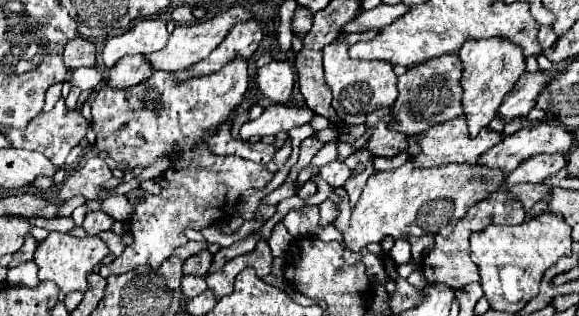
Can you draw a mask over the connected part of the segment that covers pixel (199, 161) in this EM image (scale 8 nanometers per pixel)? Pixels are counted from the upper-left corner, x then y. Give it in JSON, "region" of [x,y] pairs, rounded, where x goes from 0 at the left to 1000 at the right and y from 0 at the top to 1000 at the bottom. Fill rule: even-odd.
{"region":[[[399,190],[389,203],[389,215],[361,234],[361,241],[330,241],[320,253],[320,266],[306,266],[299,253],[299,234],[285,222],[268,222],[257,253],[247,253],[244,266],[233,266],[230,278],[202,285],[178,272],[161,323],[157,323],[157,405],[168,430],[168,475],[181,481],[195,506],[216,506],[226,532],[233,525],[257,525],[264,500],[271,494],[292,494],[295,513],[287,541],[264,563],[264,573],[280,595],[275,620],[254,614],[254,608],[223,608],[219,627],[230,639],[233,671],[223,696],[223,728],[230,734],[230,772],[216,785],[216,797],[199,816],[192,835],[174,842],[171,867],[185,880],[188,867],[216,867],[240,842],[261,842],[275,848],[285,816],[292,816],[302,785],[323,766],[316,728],[337,722],[347,728],[354,715],[375,709],[382,696],[392,696],[402,671],[402,652],[409,646],[413,620],[427,595],[458,595],[472,544],[461,538],[458,519],[444,519],[437,506],[423,506],[416,494],[368,494],[354,449],[351,418],[368,418],[382,386],[389,386],[399,361],[399,348],[420,316],[423,291],[430,278],[430,228],[427,228],[427,190]],[[237,620],[247,620],[250,639],[237,639]]]}

